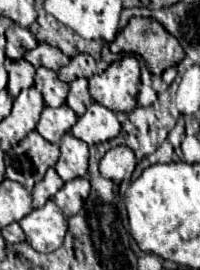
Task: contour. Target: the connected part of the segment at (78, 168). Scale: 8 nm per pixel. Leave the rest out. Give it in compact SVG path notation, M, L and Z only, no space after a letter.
M64 134L62 142L60 142L60 160L54 168L64 182L84 176L88 170L88 146L86 146L86 142L78 140L70 134Z

